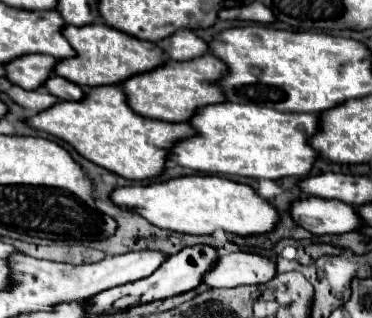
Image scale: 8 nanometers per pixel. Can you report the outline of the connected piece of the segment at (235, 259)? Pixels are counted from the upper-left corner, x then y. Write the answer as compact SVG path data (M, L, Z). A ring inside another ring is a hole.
M222 253L204 273L202 281L208 287L238 287L262 285L276 275L276 263L256 253Z

